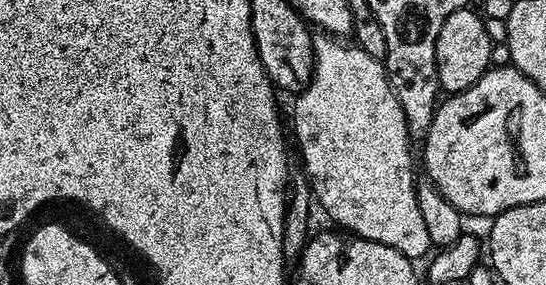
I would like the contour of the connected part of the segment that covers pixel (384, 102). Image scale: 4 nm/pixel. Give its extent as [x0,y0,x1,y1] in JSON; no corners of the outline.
[294,33,432,261]

